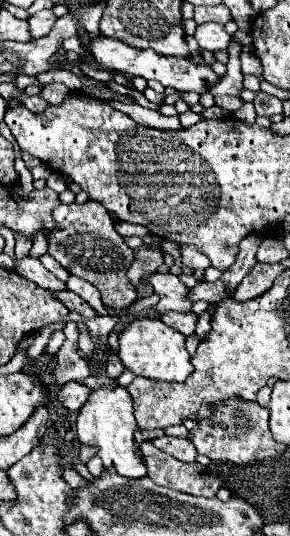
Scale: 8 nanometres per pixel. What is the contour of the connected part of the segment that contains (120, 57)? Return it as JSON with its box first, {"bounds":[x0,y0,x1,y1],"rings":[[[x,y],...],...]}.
{"bounds":[89,35,219,93],"rings":[[[89,35],[91,39],[91,55],[95,57],[97,65],[101,69],[111,69],[111,71],[121,71],[121,73],[127,73],[131,77],[143,77],[143,79],[157,79],[161,85],[165,87],[175,87],[179,91],[193,91],[193,93],[205,93],[205,89],[219,81],[219,77],[207,67],[207,65],[197,65],[189,59],[183,59],[183,57],[163,57],[159,53],[155,53],[153,49],[145,49],[145,51],[139,51],[139,49],[133,49],[117,39],[111,39],[111,37],[93,37]]]}

